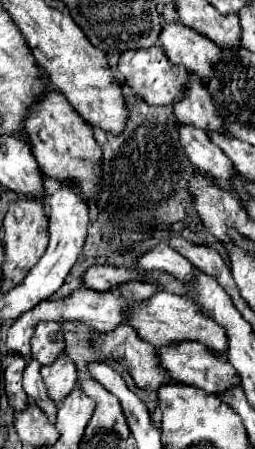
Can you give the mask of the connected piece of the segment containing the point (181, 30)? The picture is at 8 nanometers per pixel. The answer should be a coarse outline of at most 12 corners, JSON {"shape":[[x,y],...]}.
{"shape":[[167,23],[159,41],[173,65],[209,83],[221,51],[181,23]]}

